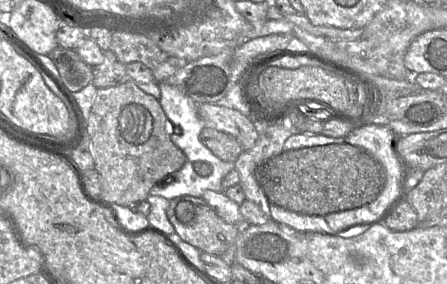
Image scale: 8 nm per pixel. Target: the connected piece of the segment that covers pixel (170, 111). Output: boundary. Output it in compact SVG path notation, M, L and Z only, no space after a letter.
M159 82L160 105L169 121L170 139L186 156L184 166L166 179L163 184L154 186L150 195L161 196L167 200L173 200L182 196L202 198L205 191L223 192L223 178L235 168L235 163L225 162L216 157L200 141L200 133L205 127L198 114L198 104L179 88Z

